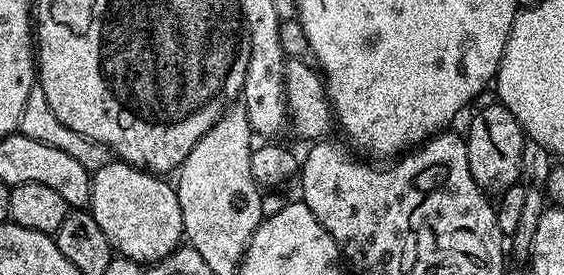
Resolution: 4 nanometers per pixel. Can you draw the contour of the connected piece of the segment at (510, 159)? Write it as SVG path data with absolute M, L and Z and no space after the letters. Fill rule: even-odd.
M492 102L487 104L471 120L471 125L465 131L467 141L467 157L469 170L473 170L473 178L484 193L498 194L509 186L520 183L523 172L523 144L525 137L523 128L509 114L504 104Z

